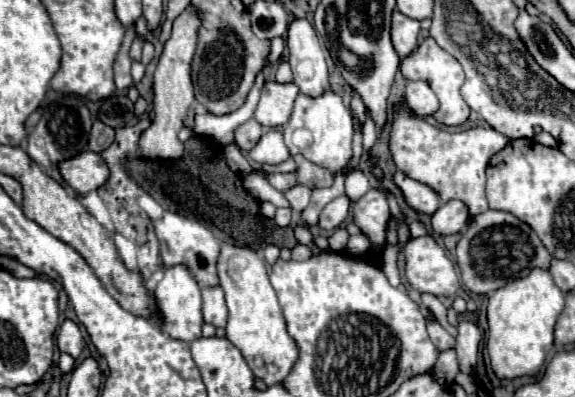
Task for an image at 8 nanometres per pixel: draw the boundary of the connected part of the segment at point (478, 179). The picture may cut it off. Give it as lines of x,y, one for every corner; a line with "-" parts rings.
402,111
396,115
390,131
390,151
396,167
404,175
430,185
434,191
438,191
444,203
450,199
464,201
470,207
470,215
478,215
488,209
484,195
484,167
488,167
490,157
496,155
496,151
502,151
508,143
510,139
492,127
474,127
458,133
448,133

